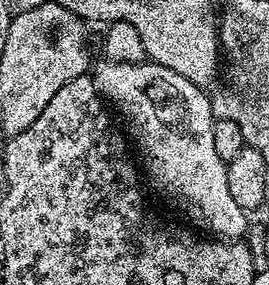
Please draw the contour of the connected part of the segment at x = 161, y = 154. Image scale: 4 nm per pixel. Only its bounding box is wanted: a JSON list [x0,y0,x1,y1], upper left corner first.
[93,60,249,240]

